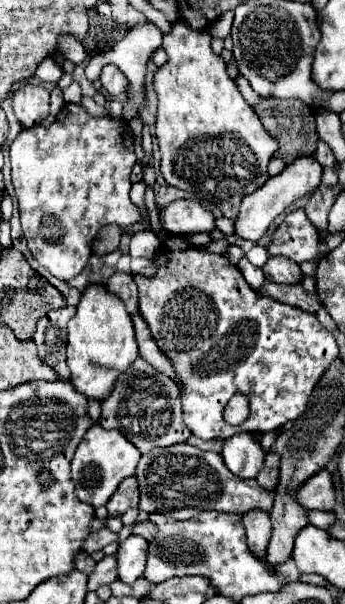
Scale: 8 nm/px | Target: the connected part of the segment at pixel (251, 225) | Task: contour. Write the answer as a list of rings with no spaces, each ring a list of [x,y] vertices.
[[[299,156],[299,158],[295,158],[289,166],[285,166],[285,170],[281,174],[269,178],[261,188],[257,188],[253,194],[249,194],[249,196],[243,198],[241,212],[239,212],[239,218],[235,222],[235,234],[241,236],[241,238],[245,238],[245,240],[257,242],[267,232],[269,224],[287,206],[291,206],[295,200],[311,194],[319,186],[321,174],[323,174],[323,168],[321,168],[321,164],[313,156]]]

